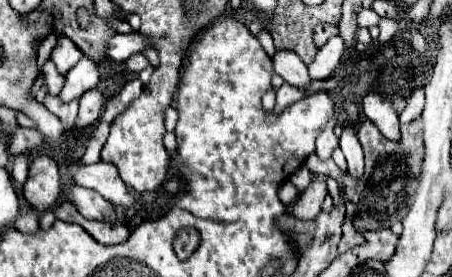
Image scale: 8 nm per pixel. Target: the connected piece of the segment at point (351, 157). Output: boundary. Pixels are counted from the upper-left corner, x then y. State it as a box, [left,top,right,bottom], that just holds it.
[340,124,364,180]

